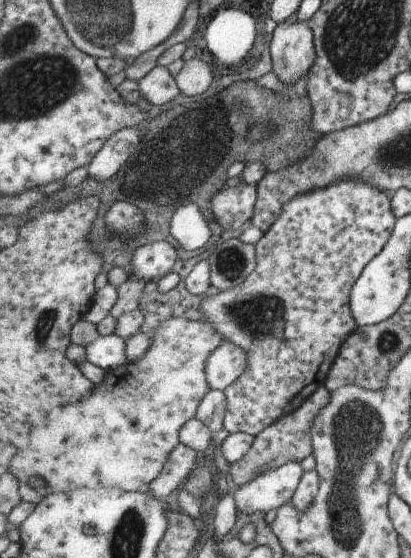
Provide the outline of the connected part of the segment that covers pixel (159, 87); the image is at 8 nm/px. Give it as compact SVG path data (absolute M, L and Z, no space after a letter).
M157 65L149 74L138 81L140 93L153 105L161 106L177 98L181 93L176 84L176 77L166 67Z

